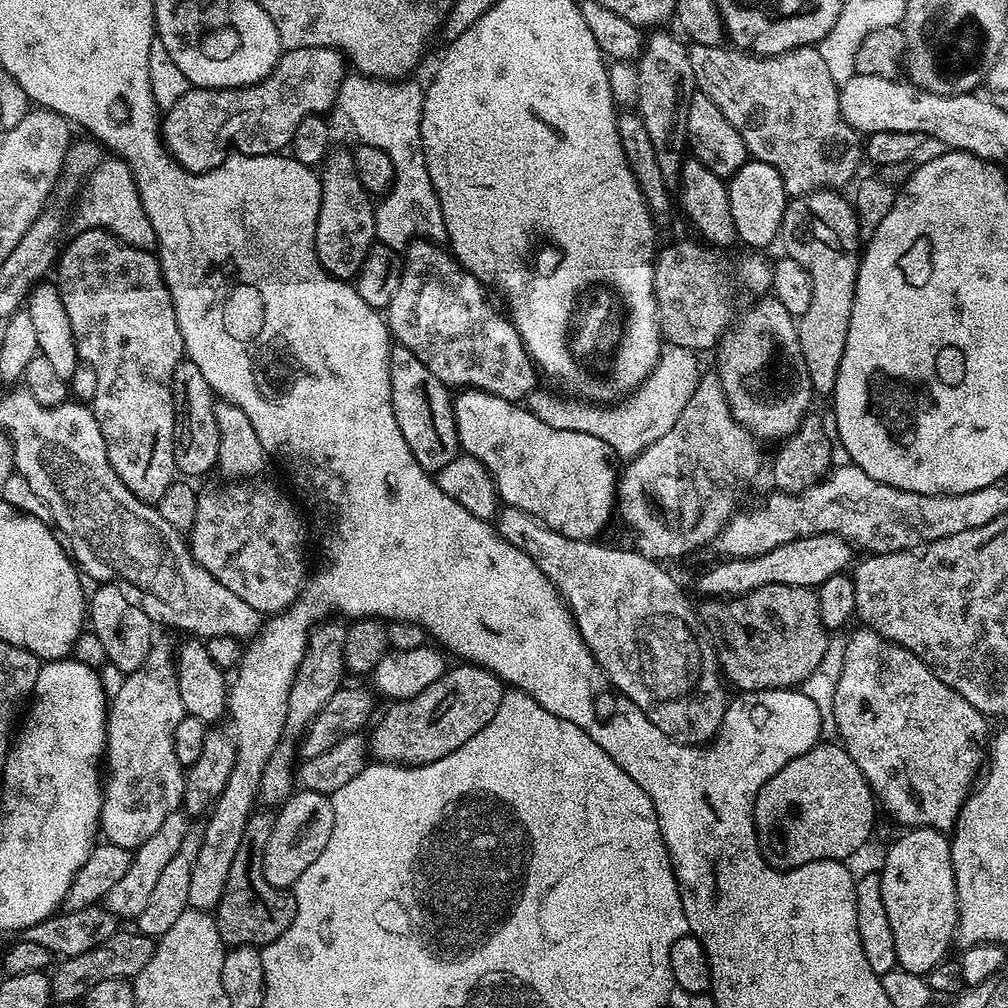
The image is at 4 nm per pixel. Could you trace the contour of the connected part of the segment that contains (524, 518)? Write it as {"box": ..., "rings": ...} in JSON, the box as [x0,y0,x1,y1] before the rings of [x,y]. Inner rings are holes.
{"box":[494,506,730,746],"rings":[[[507,506],[499,509],[494,527],[500,537],[522,550],[550,578],[550,582],[560,591],[564,603],[572,611],[578,630],[594,658],[602,666],[613,686],[630,702],[634,702],[677,744],[703,746],[720,730],[730,703],[730,692],[724,689],[726,680],[721,673],[717,647],[711,632],[701,623],[697,609],[692,608],[680,584],[667,572],[663,563],[644,556],[641,552],[628,548],[611,548],[608,544],[596,544],[595,539],[575,540],[566,534],[555,532],[542,521],[535,520],[517,508]]]}

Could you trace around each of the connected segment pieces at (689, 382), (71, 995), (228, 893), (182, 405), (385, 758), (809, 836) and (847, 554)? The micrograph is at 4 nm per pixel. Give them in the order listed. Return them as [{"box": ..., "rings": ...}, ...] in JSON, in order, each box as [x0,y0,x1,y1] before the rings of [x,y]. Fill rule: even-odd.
[{"box":[526,344,702,458],"rings":[[[668,344],[652,368],[652,373],[636,389],[636,404],[597,406],[564,394],[540,396],[541,393],[535,391],[526,397],[526,406],[535,416],[542,418],[546,426],[554,426],[554,430],[578,430],[578,434],[602,438],[602,442],[606,442],[606,446],[617,457],[631,458],[646,450],[646,446],[658,442],[658,438],[662,438],[662,434],[666,434],[674,426],[674,422],[678,422],[678,414],[686,407],[686,402],[690,402],[690,394],[694,394],[702,375],[702,369],[696,360],[699,360],[697,353],[692,349]],[[639,416],[644,416],[644,420],[628,424],[628,420],[636,420]]]},{"box":[51,930,156,1004],"rings":[[[117,930],[104,944],[77,956],[61,959],[55,965],[51,973],[53,1001],[61,1000],[64,1004],[72,1004],[76,1000],[77,1003],[83,1001],[85,994],[94,986],[98,986],[98,982],[106,982],[110,978],[132,980],[145,969],[150,958],[154,958],[155,950],[156,940],[153,937],[144,936],[135,930]]]},{"box":[214,844,296,948],"rings":[[[248,844],[240,846],[230,866],[230,878],[226,878],[226,890],[214,915],[225,945],[238,948],[263,946],[282,938],[282,934],[290,930],[296,917],[296,897],[291,891],[275,888],[266,882],[264,855]]]},{"box":[172,358,218,477],"rings":[[[187,358],[174,366],[172,379],[172,401],[176,411],[176,441],[174,442],[174,462],[176,471],[181,477],[204,476],[211,468],[217,467],[218,454],[218,421],[214,418],[214,406],[217,397],[212,391],[210,382],[202,375],[202,370],[194,366]]]},{"box":[370,662,506,766],"rings":[[[460,662],[457,665],[457,668],[449,667],[443,676],[418,695],[397,699],[391,705],[393,708],[380,721],[375,721],[372,740],[370,736],[370,752],[377,761],[411,766],[446,758],[446,754],[474,738],[474,734],[478,734],[478,730],[498,714],[498,706],[502,706],[506,691],[504,681],[476,664]]]},{"box":[754,742,878,870],"rings":[[[821,742],[815,748],[794,758],[786,766],[774,774],[762,786],[756,799],[754,818],[756,834],[764,849],[764,855],[774,868],[787,870],[801,868],[804,864],[819,860],[847,861],[872,836],[872,827],[876,824],[878,801],[872,794],[868,779],[858,770],[854,758],[839,743]]]},{"box":[700,534,853,598],"rings":[[[814,534],[810,538],[798,538],[794,542],[786,542],[786,546],[778,546],[761,556],[750,556],[747,560],[733,560],[731,558],[721,559],[720,564],[713,568],[708,568],[700,576],[700,592],[704,598],[727,598],[736,596],[746,596],[748,592],[758,590],[767,584],[789,584],[790,586],[819,589],[826,578],[834,578],[834,574],[845,571],[853,563],[853,545],[834,534]]]}]

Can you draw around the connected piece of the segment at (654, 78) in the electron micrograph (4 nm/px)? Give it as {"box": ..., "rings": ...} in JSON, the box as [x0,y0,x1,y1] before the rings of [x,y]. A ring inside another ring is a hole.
{"box":[635,30,697,182],"rings":[[[656,30],[653,36],[645,39],[644,47],[638,57],[638,94],[635,107],[646,122],[650,133],[650,142],[654,145],[654,154],[658,154],[658,166],[665,181],[672,182],[680,175],[682,157],[686,152],[688,127],[688,107],[692,93],[697,91],[694,70],[688,57],[689,45],[679,35]]]}

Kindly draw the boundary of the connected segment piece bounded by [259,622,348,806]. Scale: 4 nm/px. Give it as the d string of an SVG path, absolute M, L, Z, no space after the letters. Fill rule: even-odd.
M320 622L308 634L308 649L304 652L302 662L296 671L294 682L290 686L288 713L284 723L284 739L274 750L270 762L266 762L266 770L262 770L259 799L273 806L288 799L294 791L294 765L298 760L297 741L303 737L309 722L316 717L318 710L334 698L334 694L345 683L344 647L348 628L345 625L332 624L340 622ZM296 760L296 761L295 761ZM292 763L293 768L292 768Z

